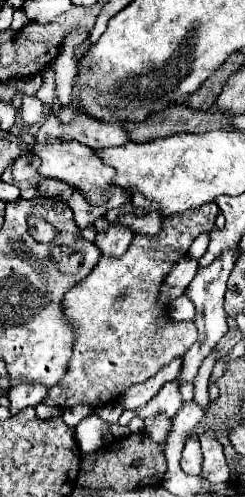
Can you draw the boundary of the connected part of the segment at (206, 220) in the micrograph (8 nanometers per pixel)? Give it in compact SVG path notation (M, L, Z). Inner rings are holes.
M204 204L194 212L170 216L158 236L136 234L130 248L118 258L100 258L98 266L78 282L64 298L64 310L72 320L72 310L82 310L78 318L78 338L74 342L74 356L68 364L66 376L50 388L44 404L70 408L82 402L94 408L116 400L128 386L148 380L176 356L196 342L198 330L190 322L172 322L168 306L160 304L160 286L164 284L172 266L188 254L190 244L204 232L214 228L218 216L216 204Z

